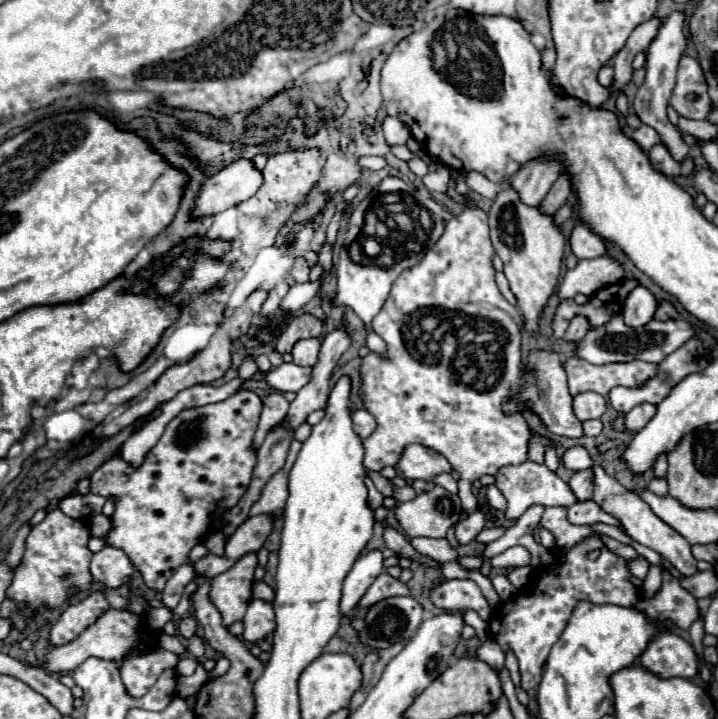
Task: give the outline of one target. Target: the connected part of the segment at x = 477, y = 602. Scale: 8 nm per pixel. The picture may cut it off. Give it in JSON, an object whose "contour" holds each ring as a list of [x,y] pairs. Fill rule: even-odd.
{"contour":[[[444,579],[430,589],[430,601],[446,611],[474,609],[484,621],[488,621],[492,615],[480,587],[470,579]]]}

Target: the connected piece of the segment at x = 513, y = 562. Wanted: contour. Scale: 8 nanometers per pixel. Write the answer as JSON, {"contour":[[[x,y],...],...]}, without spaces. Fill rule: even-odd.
{"contour":[[[510,547],[508,551],[492,559],[492,567],[520,567],[520,547]]]}

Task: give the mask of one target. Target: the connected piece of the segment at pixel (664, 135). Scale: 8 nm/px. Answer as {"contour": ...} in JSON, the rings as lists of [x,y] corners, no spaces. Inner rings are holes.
{"contour":[[[672,13],[668,17],[668,21],[660,27],[656,39],[650,43],[648,47],[648,55],[646,55],[646,79],[640,85],[636,97],[634,97],[634,113],[640,117],[640,121],[648,127],[652,127],[660,139],[662,145],[668,149],[668,153],[672,155],[672,159],[676,161],[684,161],[688,157],[688,145],[682,137],[682,133],[678,131],[676,125],[672,125],[666,117],[666,107],[668,107],[668,99],[672,95],[674,89],[674,81],[676,81],[676,69],[678,69],[678,61],[684,53],[686,47],[686,39],[682,35],[682,25],[684,25],[684,13]]]}

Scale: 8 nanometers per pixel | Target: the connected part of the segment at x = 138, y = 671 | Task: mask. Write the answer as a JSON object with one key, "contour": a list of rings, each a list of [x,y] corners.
{"contour":[[[156,649],[136,659],[128,659],[122,663],[122,681],[132,697],[142,697],[160,677],[164,669],[174,669],[178,663],[178,655]]]}

